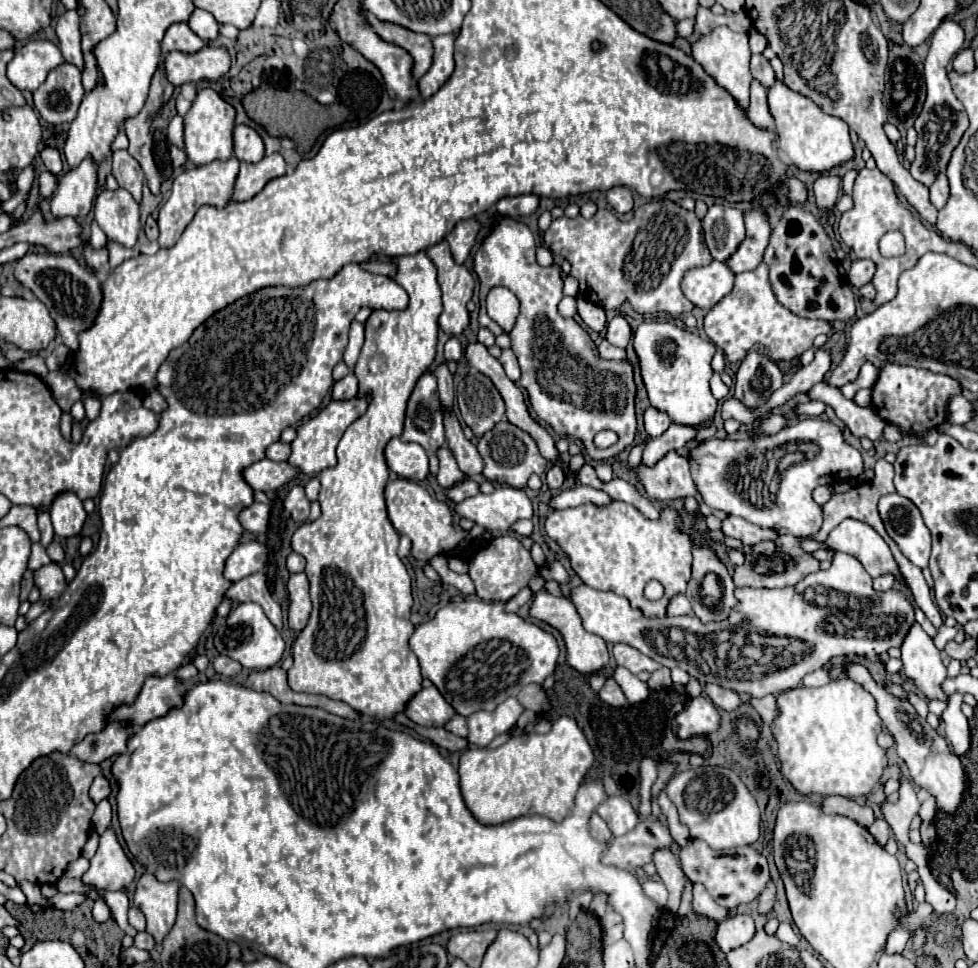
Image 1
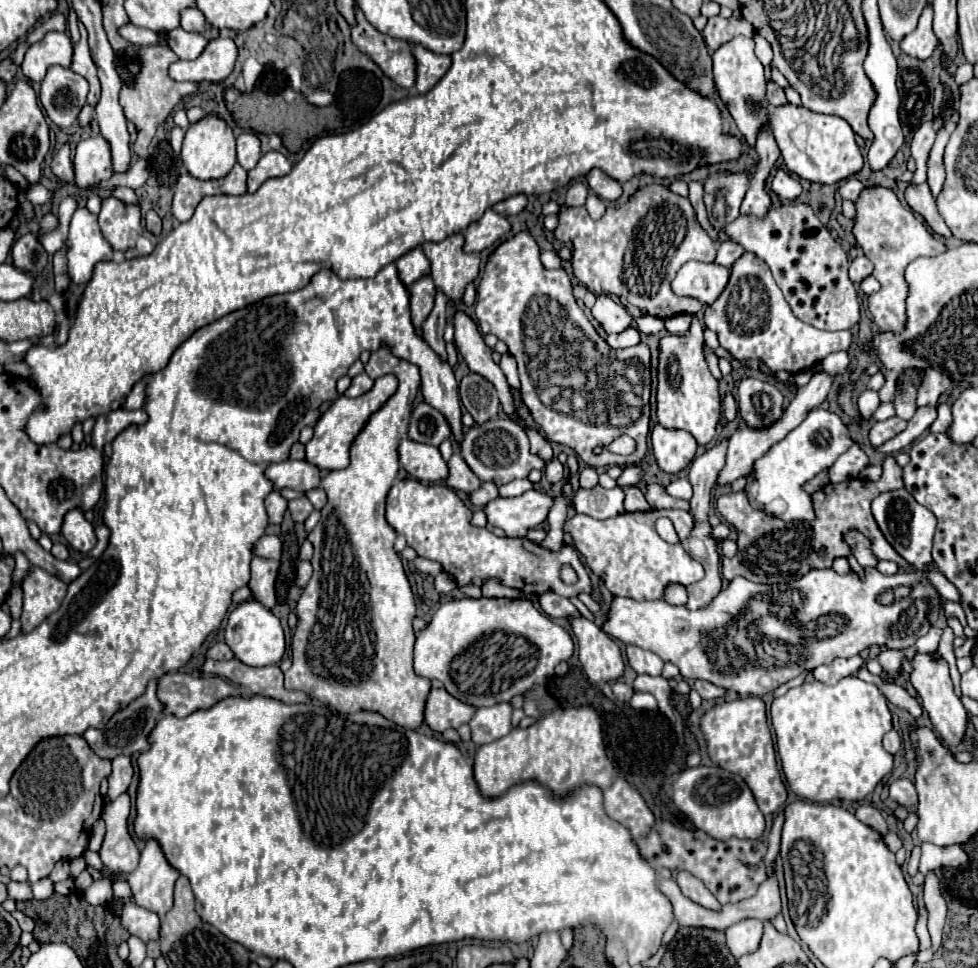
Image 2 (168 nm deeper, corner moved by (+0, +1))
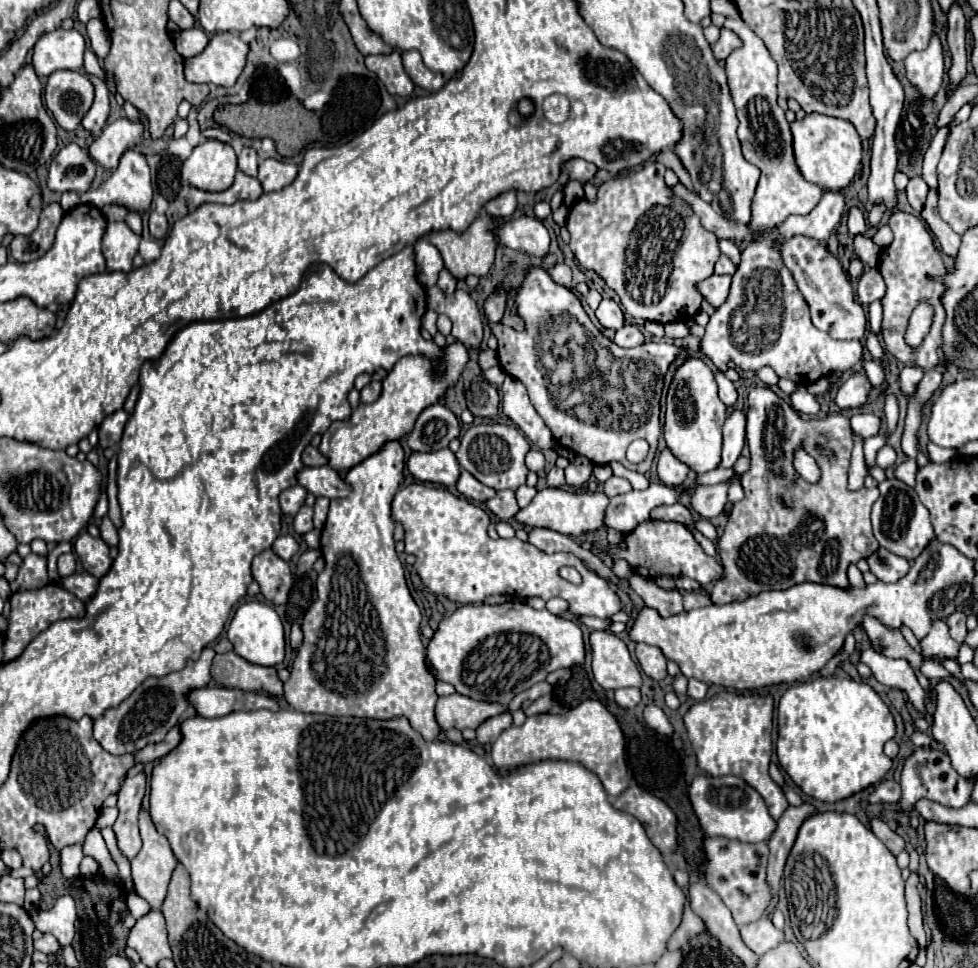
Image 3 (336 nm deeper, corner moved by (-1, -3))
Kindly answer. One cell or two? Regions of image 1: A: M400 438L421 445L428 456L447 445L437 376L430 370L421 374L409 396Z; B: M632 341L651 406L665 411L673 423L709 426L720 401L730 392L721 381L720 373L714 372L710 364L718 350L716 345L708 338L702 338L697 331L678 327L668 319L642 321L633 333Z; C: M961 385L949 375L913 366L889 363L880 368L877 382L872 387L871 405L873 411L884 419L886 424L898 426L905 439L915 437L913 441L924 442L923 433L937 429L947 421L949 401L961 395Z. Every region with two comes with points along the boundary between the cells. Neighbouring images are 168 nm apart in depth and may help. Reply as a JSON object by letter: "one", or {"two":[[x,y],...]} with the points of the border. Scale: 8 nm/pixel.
{"A":"one","B":{"two":[[714,372],[709,379],[709,389],[719,402]]},"C":"one"}

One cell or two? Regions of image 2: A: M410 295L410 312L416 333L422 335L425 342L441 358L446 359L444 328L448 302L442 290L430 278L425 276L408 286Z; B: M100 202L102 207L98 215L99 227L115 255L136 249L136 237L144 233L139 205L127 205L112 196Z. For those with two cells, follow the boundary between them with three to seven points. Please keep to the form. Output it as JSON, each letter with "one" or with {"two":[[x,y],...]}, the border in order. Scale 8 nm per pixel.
{"A":{"two":[[436,289],[430,312],[420,324],[421,334]]},"B":"one"}

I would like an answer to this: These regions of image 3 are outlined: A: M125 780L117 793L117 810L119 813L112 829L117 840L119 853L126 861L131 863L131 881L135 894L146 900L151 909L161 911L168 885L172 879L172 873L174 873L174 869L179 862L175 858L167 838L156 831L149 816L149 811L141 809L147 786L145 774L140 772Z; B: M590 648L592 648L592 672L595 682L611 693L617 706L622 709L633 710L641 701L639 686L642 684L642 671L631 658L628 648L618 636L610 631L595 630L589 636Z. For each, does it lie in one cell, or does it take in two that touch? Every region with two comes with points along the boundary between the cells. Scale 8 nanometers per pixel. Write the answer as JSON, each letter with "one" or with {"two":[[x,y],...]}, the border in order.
{"A":{"two":[[141,809],[138,813],[138,832],[142,842],[132,862]]},"B":{"two":[[638,688],[632,686],[619,687],[611,693]]}}

